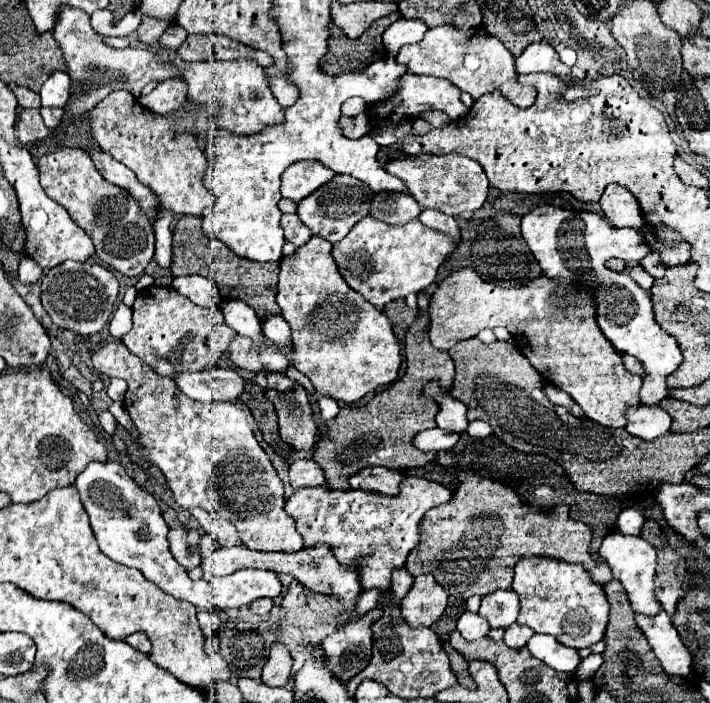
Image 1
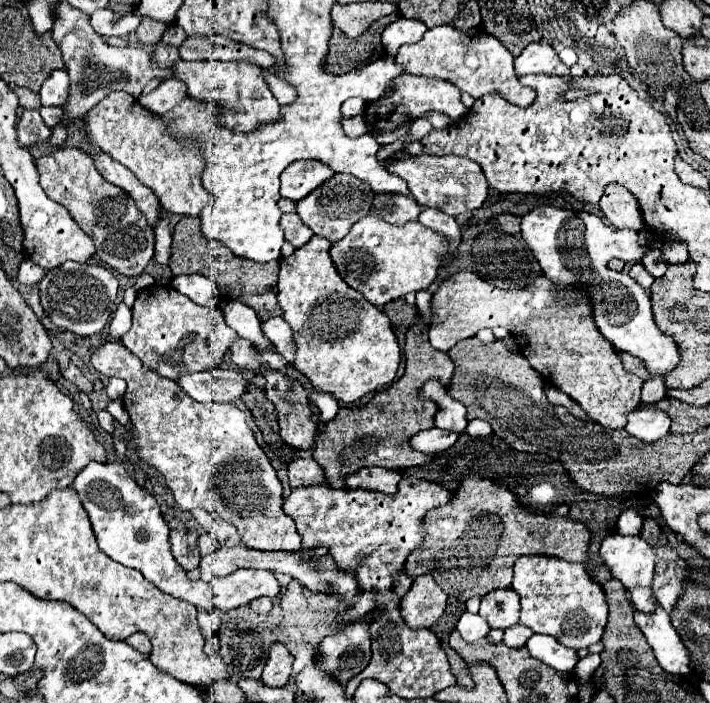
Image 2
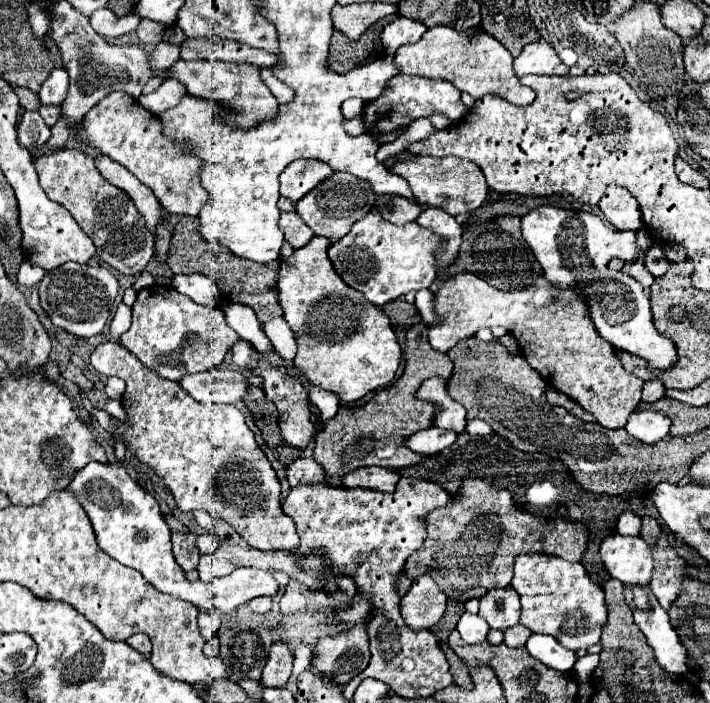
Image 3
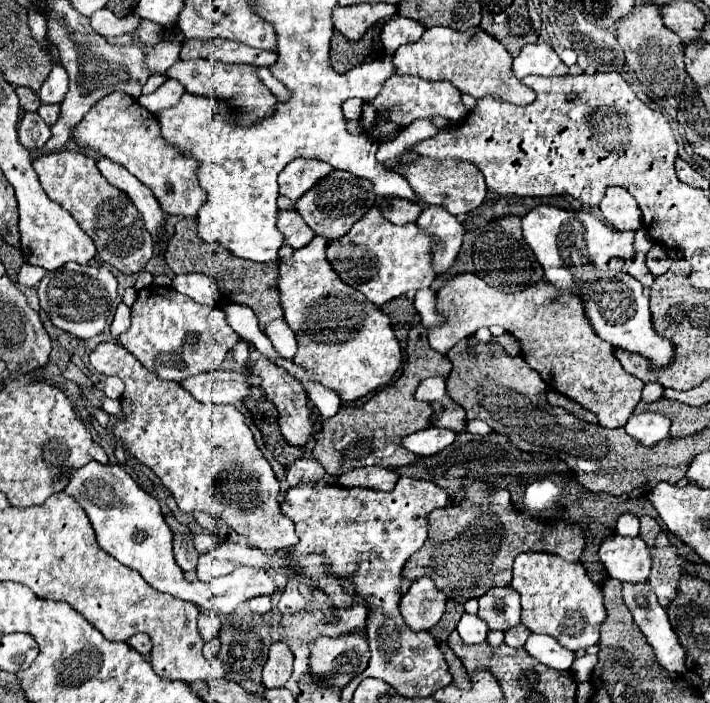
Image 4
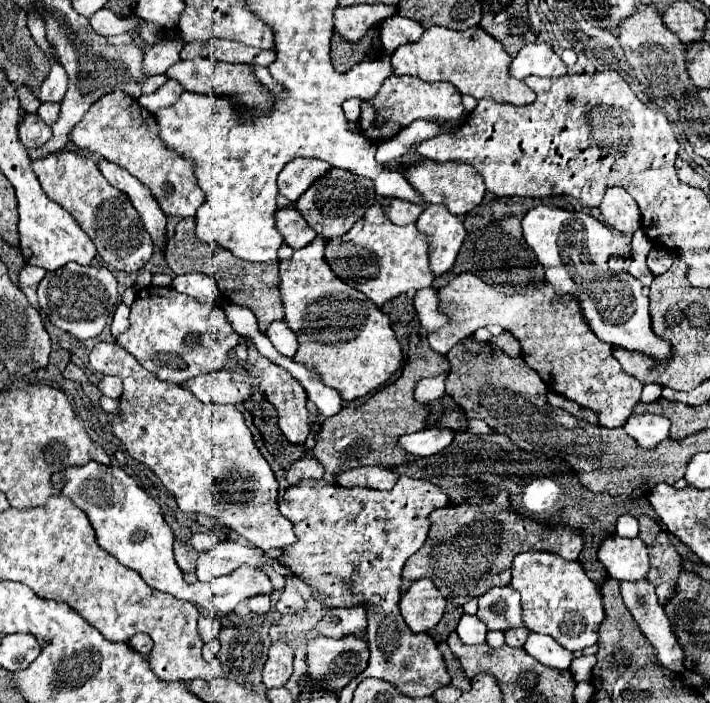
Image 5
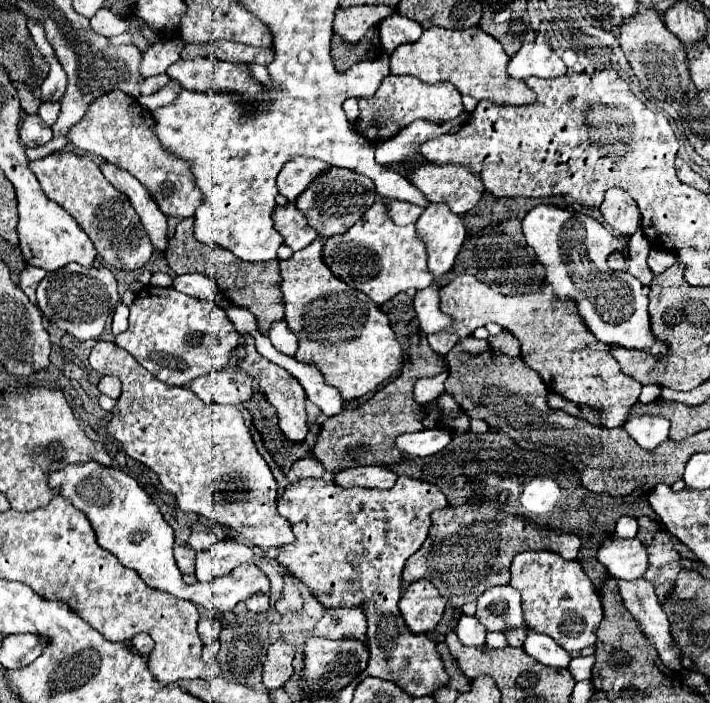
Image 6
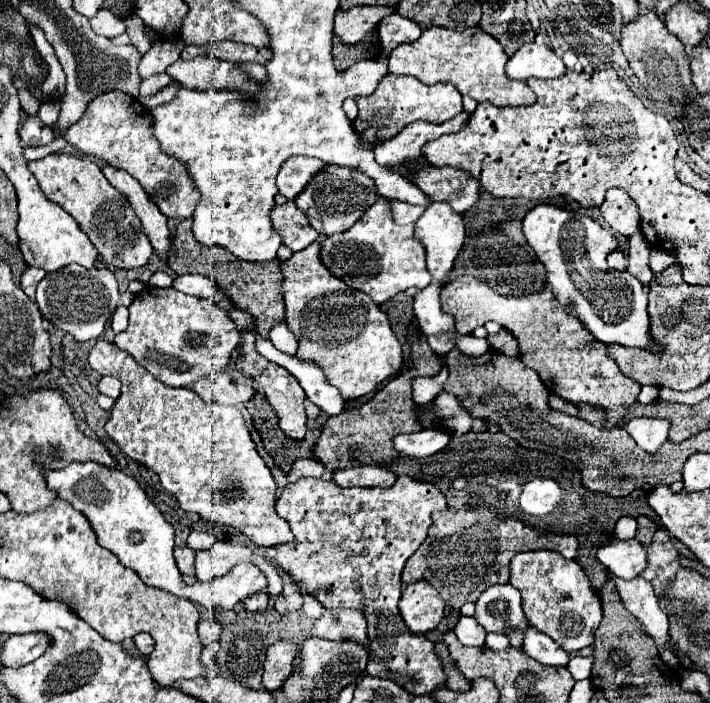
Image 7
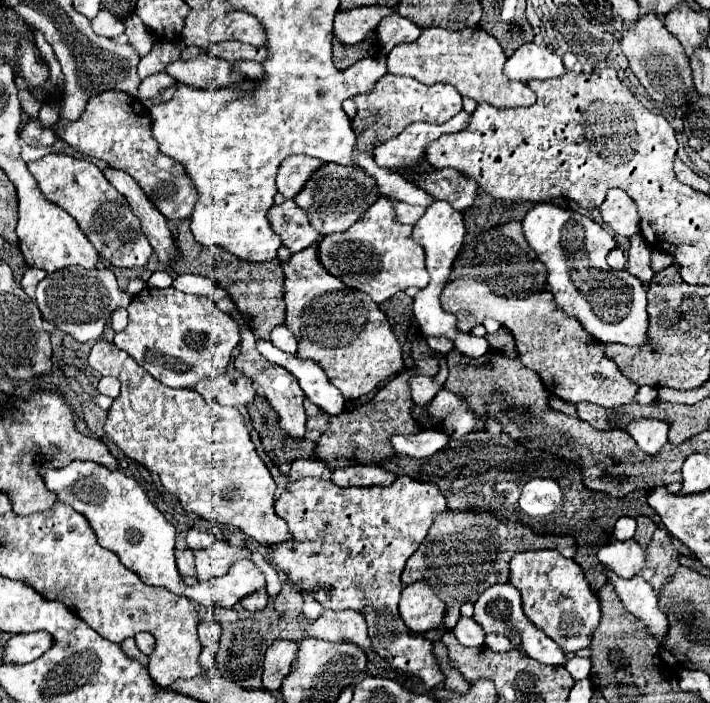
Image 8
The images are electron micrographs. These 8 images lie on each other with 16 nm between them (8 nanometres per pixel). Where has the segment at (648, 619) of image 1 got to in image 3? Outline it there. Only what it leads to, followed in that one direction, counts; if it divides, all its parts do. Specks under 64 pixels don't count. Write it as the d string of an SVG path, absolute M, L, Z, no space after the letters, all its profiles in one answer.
M624 586L624 598L634 612L634 622L646 636L648 644L654 648L654 654L656 654L656 660L660 662L660 666L672 674L686 674L688 672L686 648L680 644L678 634L670 626L666 610L656 600L652 600L650 610L638 608L634 604L632 586L630 588Z

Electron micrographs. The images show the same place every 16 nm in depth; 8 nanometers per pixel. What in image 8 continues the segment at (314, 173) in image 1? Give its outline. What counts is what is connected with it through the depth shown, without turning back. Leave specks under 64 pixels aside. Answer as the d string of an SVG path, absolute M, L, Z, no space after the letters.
M288 156L288 160L282 160L280 170L278 170L278 192L284 198L294 198L302 186L306 184L306 180L310 178L310 174L314 170L318 170L322 166L320 160L316 158L308 158L308 156Z

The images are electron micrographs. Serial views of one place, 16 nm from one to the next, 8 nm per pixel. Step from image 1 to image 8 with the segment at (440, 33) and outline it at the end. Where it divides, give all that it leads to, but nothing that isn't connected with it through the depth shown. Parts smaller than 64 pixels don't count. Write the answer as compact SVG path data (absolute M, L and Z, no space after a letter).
M428 28L422 30L420 38L410 44L398 44L388 54L388 72L412 76L426 86L432 84L452 84L460 96L472 98L478 104L486 102L494 108L520 108L532 106L536 102L534 92L522 82L510 82L502 74L506 56L502 46L482 28L464 28L458 32L446 28Z

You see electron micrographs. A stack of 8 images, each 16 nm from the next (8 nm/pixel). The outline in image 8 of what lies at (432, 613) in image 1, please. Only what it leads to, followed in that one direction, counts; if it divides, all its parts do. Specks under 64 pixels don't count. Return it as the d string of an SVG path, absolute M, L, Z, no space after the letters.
M410 584L400 596L400 616L410 632L424 634L442 624L444 602L434 594L434 590L424 584Z

